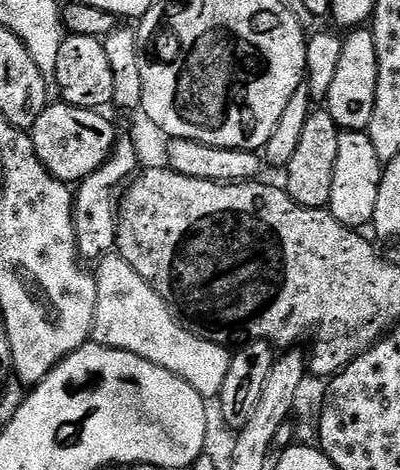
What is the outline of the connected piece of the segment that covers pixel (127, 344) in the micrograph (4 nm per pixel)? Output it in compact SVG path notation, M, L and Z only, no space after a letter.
M108 253L96 262L95 276L97 306L92 340L96 344L105 345L108 349L131 351L131 355L139 355L147 359L147 363L155 363L179 375L179 379L191 383L191 387L195 387L201 397L220 398L223 379L227 379L227 367L231 367L231 353L226 346L197 337L185 328L168 303L120 253Z

